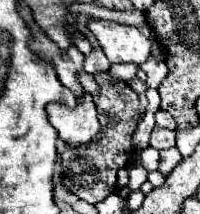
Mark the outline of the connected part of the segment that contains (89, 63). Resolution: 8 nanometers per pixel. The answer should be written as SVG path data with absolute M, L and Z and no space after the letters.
M92 48L92 54L84 56L84 70L90 74L106 72L106 70L110 70L110 62L100 48Z

